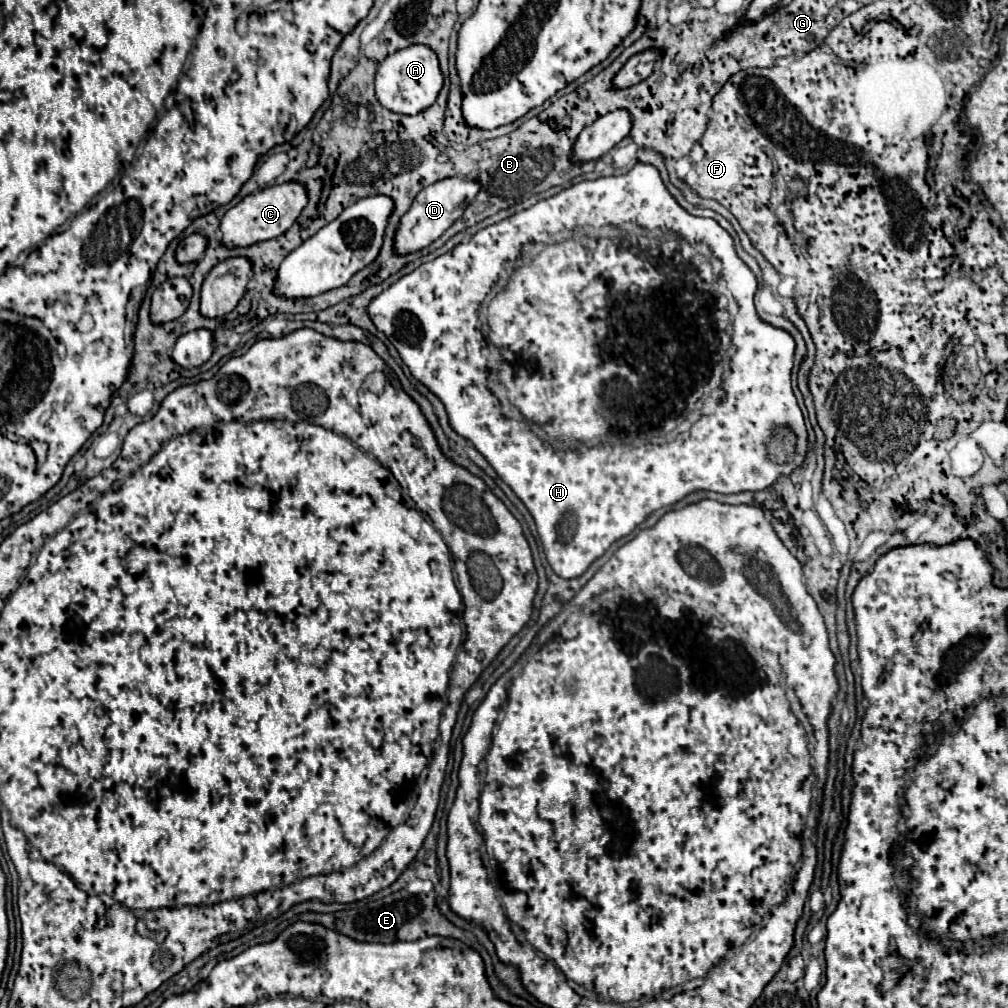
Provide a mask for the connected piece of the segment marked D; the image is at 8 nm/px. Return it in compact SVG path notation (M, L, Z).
M445 178L437 184L423 188L417 198L413 200L411 208L401 216L395 236L393 236L393 252L397 256L407 256L427 248L435 242L457 218L461 218L465 206L477 196L479 184L475 180L461 180L461 178Z

